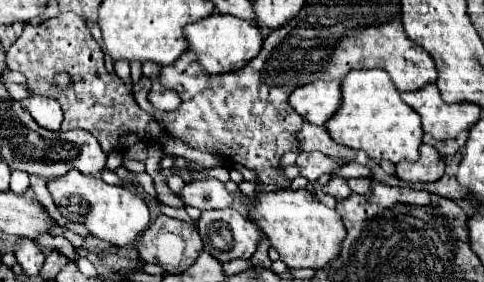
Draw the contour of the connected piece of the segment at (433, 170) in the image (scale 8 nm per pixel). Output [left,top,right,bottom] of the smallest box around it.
[396,145,444,183]

